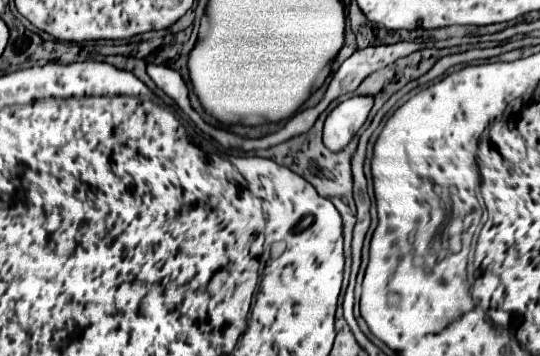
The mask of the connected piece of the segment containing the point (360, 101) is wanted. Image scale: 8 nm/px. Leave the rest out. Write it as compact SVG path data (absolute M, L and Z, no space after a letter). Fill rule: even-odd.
M352 97L342 101L336 109L332 109L324 123L324 145L330 151L346 149L352 137L368 119L372 103L372 97Z

